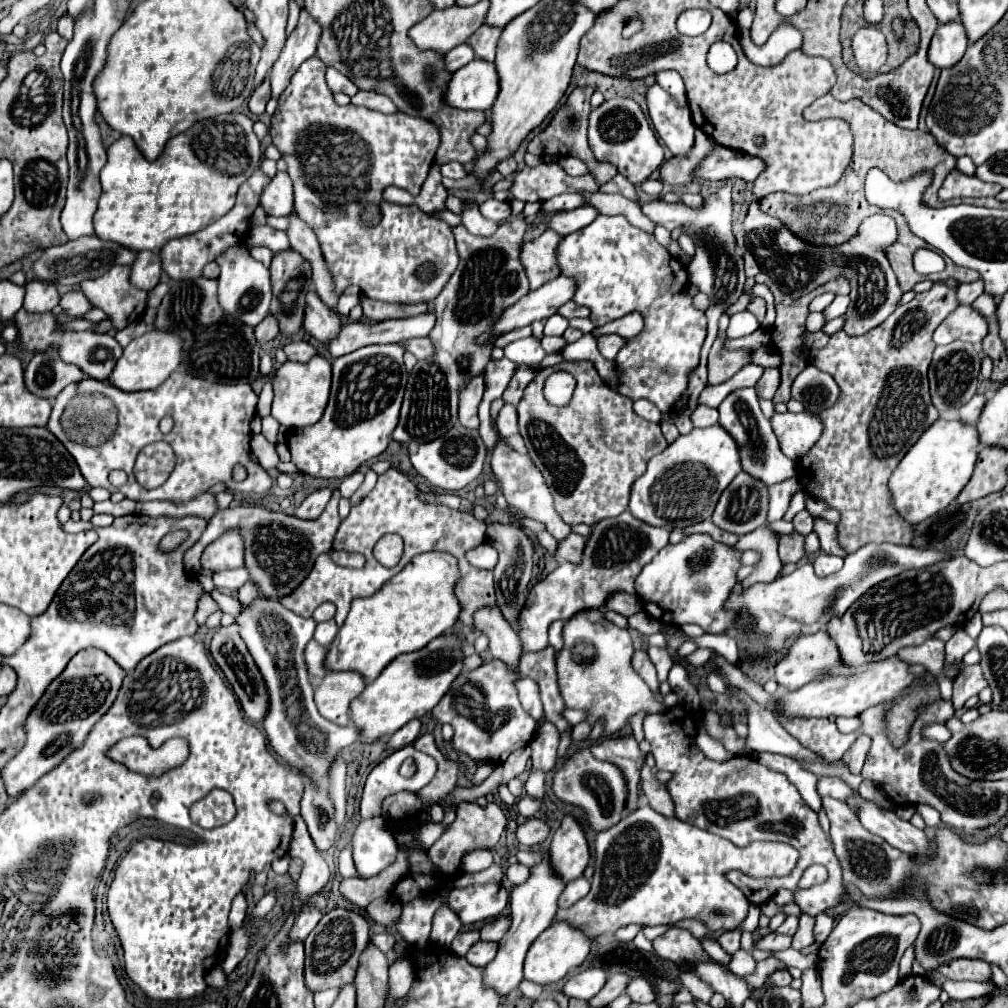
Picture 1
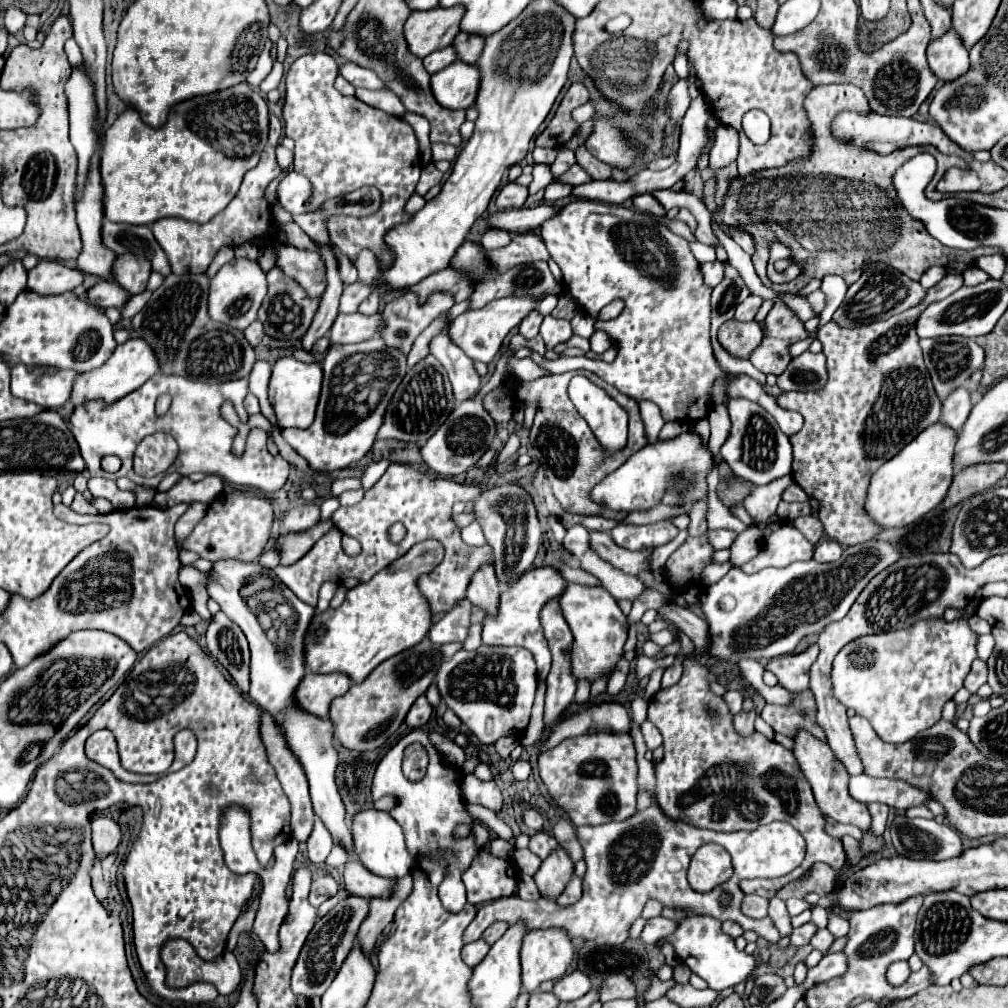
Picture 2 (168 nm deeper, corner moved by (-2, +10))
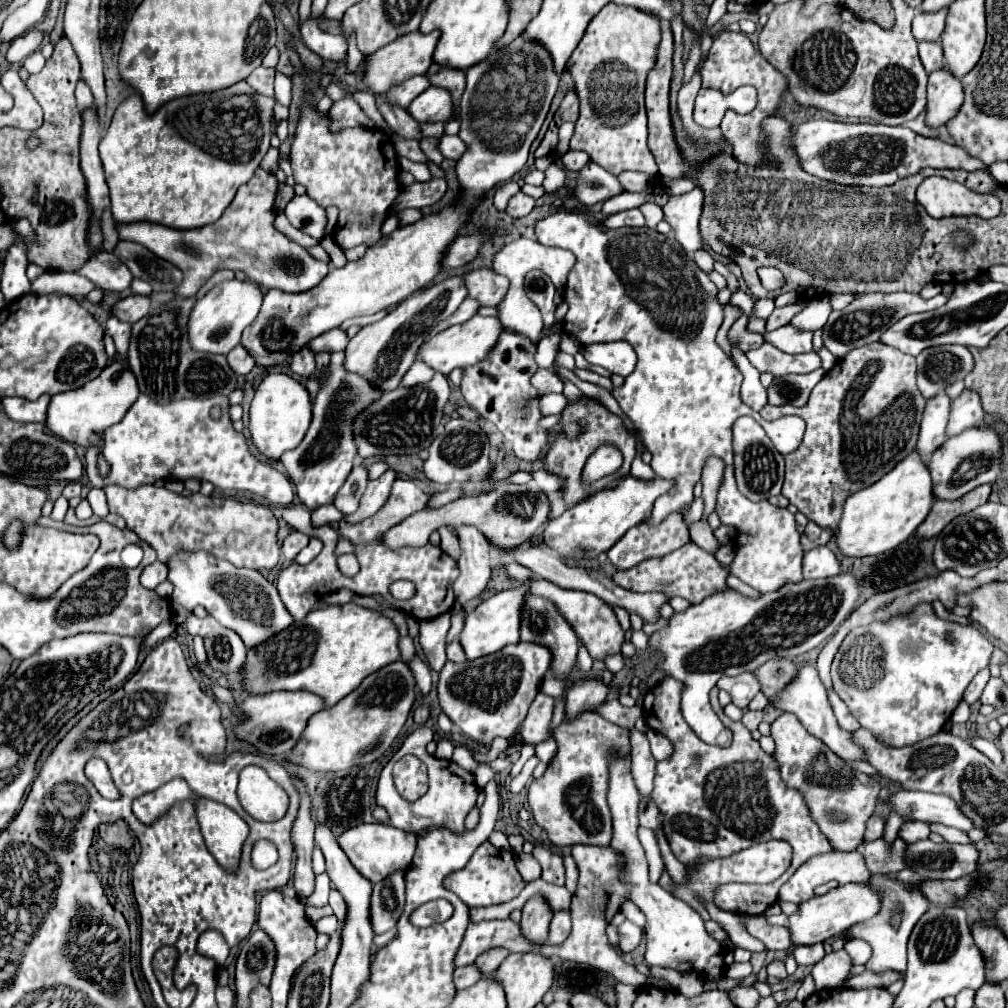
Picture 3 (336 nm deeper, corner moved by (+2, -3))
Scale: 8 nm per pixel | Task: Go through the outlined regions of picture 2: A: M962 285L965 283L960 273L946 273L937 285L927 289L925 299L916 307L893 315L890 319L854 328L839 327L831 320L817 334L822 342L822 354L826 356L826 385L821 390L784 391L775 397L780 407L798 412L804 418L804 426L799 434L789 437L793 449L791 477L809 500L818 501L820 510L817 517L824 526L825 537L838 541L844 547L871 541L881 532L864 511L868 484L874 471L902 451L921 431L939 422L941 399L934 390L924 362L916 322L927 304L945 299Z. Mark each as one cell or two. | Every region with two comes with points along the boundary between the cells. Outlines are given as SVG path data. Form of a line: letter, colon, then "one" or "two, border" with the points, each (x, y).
A: one

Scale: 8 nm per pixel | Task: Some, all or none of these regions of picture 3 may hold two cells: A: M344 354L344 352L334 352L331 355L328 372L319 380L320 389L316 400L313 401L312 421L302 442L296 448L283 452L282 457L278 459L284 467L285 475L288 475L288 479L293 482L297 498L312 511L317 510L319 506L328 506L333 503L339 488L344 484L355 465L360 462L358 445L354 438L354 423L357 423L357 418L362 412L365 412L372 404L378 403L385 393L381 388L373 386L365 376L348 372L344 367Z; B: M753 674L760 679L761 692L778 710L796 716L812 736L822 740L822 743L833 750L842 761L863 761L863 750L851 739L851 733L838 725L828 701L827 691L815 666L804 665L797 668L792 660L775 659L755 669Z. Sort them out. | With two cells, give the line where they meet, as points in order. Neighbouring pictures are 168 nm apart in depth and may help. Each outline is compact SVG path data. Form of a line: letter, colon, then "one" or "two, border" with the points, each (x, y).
A: one
B: two, border (799, 668), (785, 684), (771, 700)

